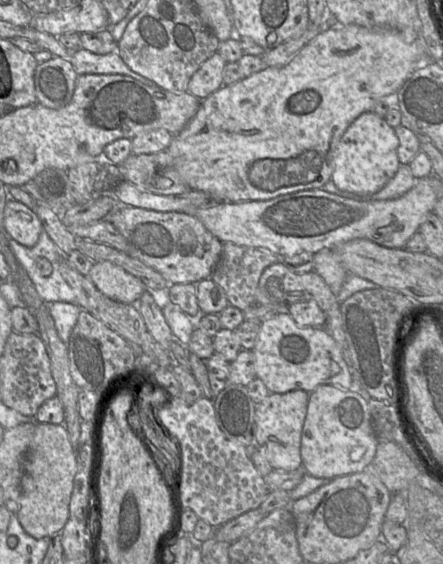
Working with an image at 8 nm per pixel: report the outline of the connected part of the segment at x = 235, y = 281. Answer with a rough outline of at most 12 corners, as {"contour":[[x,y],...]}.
{"contour":[[224,242],[211,278],[230,305],[257,301],[263,271],[281,258]]}

